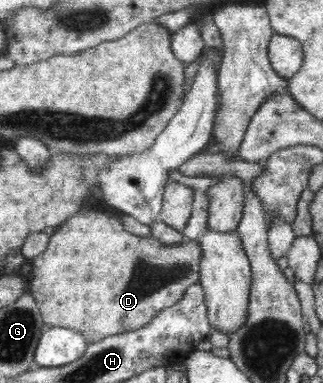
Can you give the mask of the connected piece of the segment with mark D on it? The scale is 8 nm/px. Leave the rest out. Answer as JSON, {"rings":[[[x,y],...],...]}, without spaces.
{"rings":[[[82,208],[55,228],[46,250],[33,258],[28,291],[33,295],[46,327],[74,329],[90,344],[140,328],[154,319],[158,312],[174,307],[190,285],[199,283],[201,259],[202,248],[198,240],[162,245],[152,236],[138,237],[128,232],[116,216]]]}

